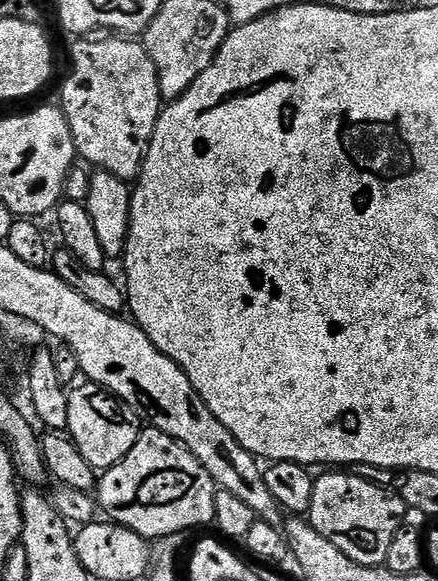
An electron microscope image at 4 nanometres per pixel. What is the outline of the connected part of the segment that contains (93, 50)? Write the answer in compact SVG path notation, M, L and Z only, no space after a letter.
M105 35L102 41L97 39L77 39L73 45L73 70L69 73L69 78L65 81L65 86L61 89L59 104L61 110L67 115L67 123L71 127L71 135L75 139L77 156L82 162L96 167L98 170L115 175L119 179L133 183L136 182L137 174L141 172L141 164L145 161L145 152L149 150L149 144L153 138L153 132L157 126L157 121L161 117L163 102L159 91L159 75L155 71L155 63L151 63L151 55L147 55L144 44L140 40L130 39L125 35Z

